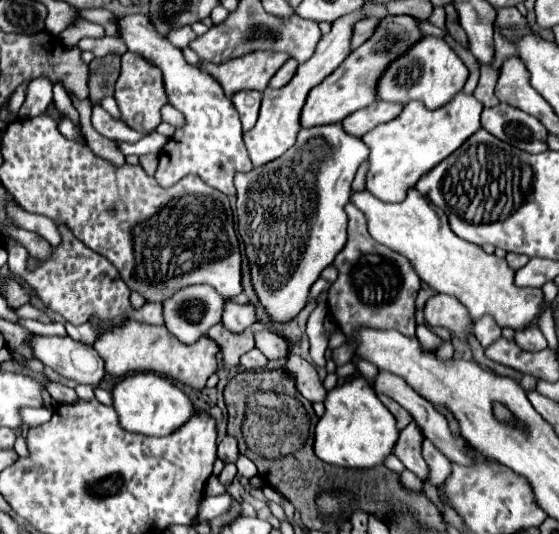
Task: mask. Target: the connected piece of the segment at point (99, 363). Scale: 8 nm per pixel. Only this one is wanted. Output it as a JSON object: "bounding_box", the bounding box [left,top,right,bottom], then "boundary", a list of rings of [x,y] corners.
{"bounding_box":[28,334,104,386],"boundary":[[[32,334],[28,340],[34,358],[44,366],[56,370],[64,378],[76,380],[78,384],[98,386],[104,376],[104,360],[100,354],[82,342],[72,340],[70,336],[40,336]]]}

